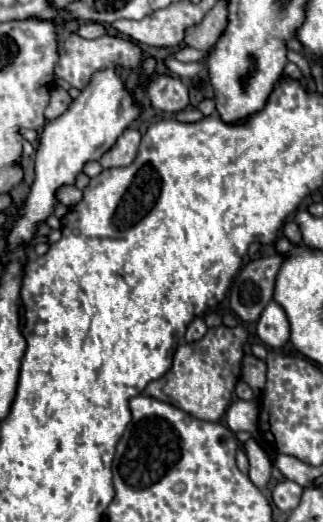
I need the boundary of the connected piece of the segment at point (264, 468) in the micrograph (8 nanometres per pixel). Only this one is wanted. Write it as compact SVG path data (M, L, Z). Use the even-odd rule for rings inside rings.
M248 441L244 447L246 447L246 455L250 459L248 477L258 489L264 489L266 483L270 481L270 461L268 461L264 449L256 441Z

